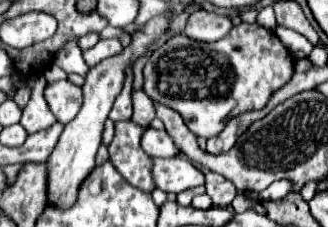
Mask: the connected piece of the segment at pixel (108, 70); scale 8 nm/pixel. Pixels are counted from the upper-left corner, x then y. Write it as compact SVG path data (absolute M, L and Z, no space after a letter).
M156 16L152 18L142 32L132 36L132 44L128 48L122 50L120 56L114 56L110 60L100 62L98 66L90 68L86 82L84 82L84 104L78 112L78 116L66 124L54 152L50 154L50 160L46 160L48 166L48 184L46 184L46 194L48 194L48 204L54 204L58 208L70 208L76 198L78 198L78 190L82 186L82 182L86 180L86 176L90 174L90 170L94 170L94 158L102 140L102 130L104 130L104 120L108 118L108 112L116 100L116 96L122 90L124 78L126 78L126 66L136 62L138 56L142 56L148 46L162 36L162 32L168 28L168 20L164 16Z

